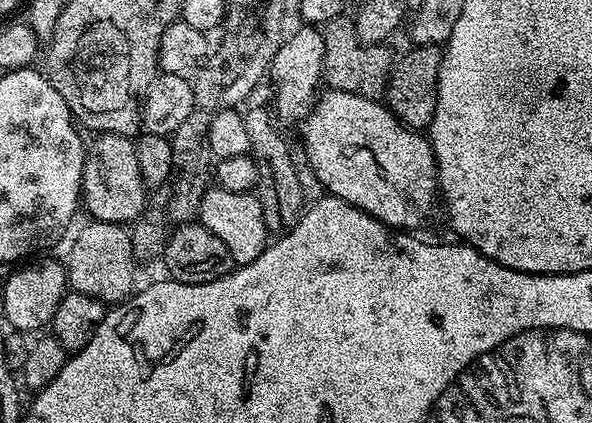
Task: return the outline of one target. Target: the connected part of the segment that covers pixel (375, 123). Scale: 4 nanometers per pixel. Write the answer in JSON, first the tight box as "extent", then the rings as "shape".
{"extent":[302,88,438,230],"shape":[[[337,88],[324,90],[317,95],[312,112],[302,122],[303,128],[304,156],[327,195],[342,198],[350,202],[350,206],[397,230],[420,230],[416,228],[422,227],[431,218],[432,207],[438,204],[436,159],[432,144],[427,135],[403,124],[387,103]]]}

